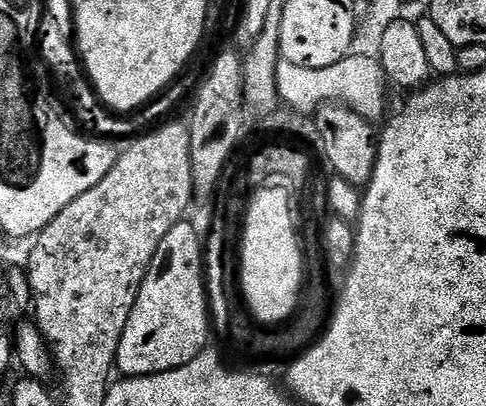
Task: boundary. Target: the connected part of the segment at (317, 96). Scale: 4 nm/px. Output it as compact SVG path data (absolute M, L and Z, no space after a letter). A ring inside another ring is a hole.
M349 53L337 64L318 69L302 68L301 65L281 59L278 64L276 83L279 99L289 109L312 114L325 104L339 104L348 106L352 111L358 112L360 116L371 122L381 121L385 117L388 81L384 77L384 69L381 68L379 59Z

